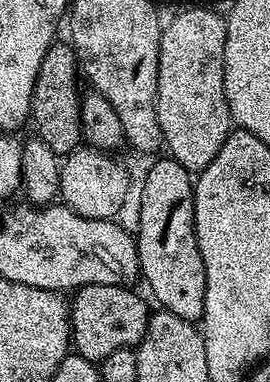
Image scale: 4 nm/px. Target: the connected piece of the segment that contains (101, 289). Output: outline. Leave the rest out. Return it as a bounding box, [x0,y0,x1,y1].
[69,284,152,362]

